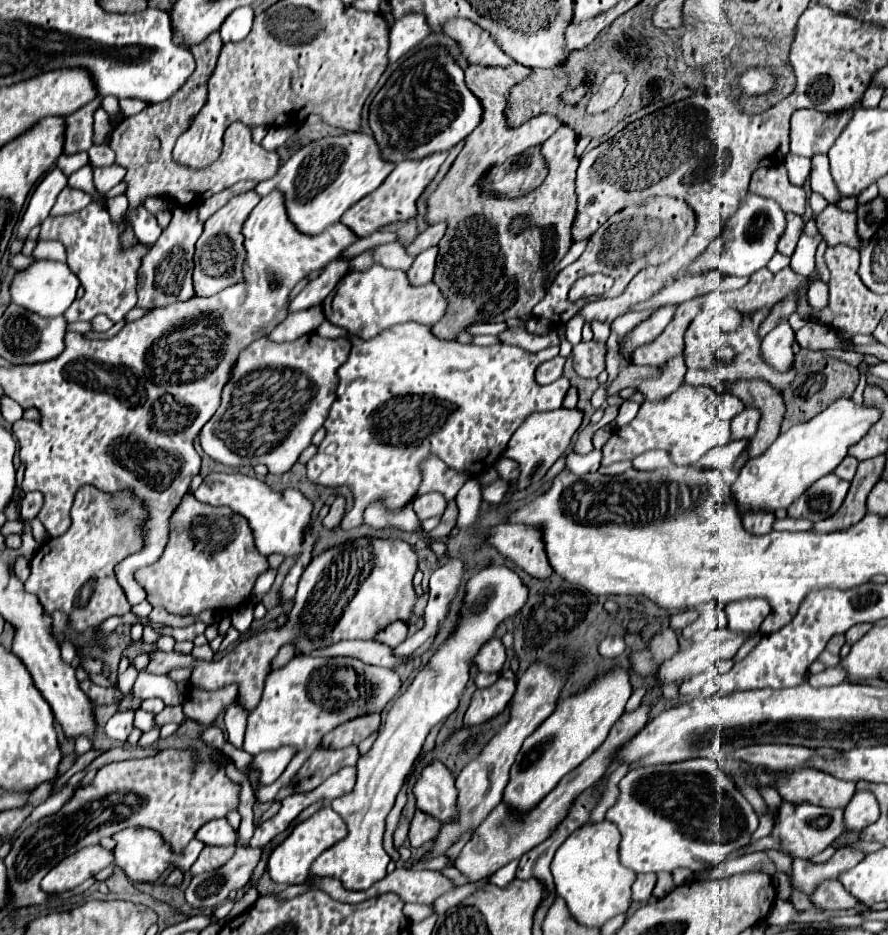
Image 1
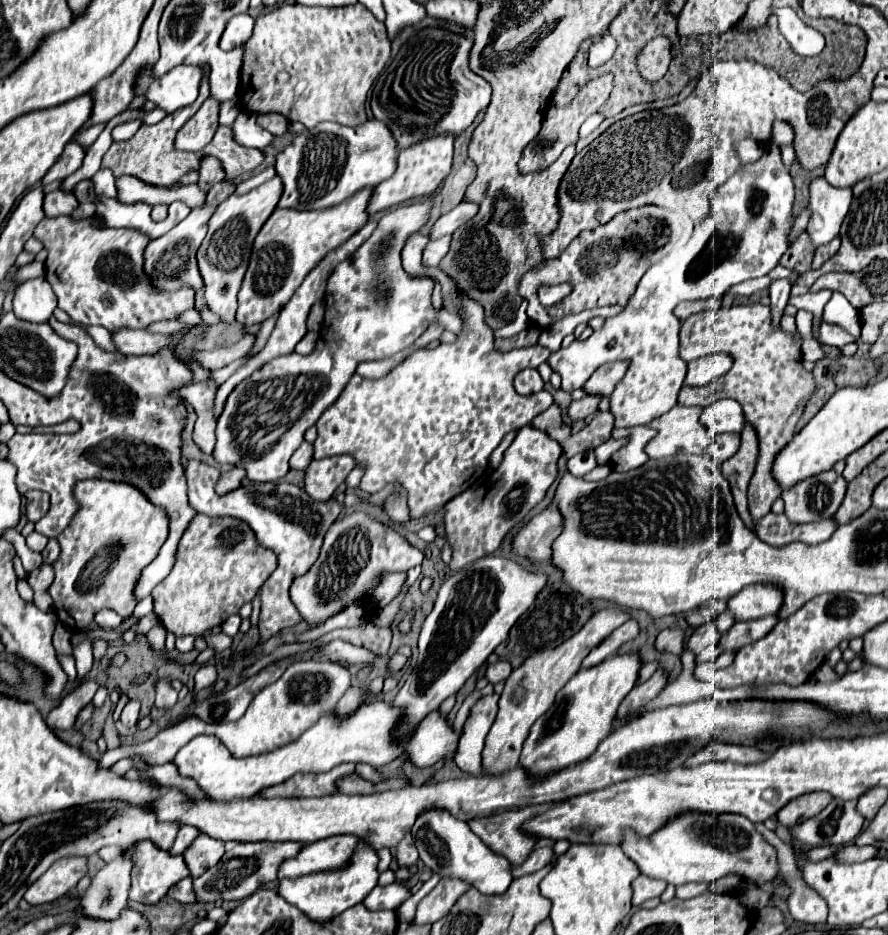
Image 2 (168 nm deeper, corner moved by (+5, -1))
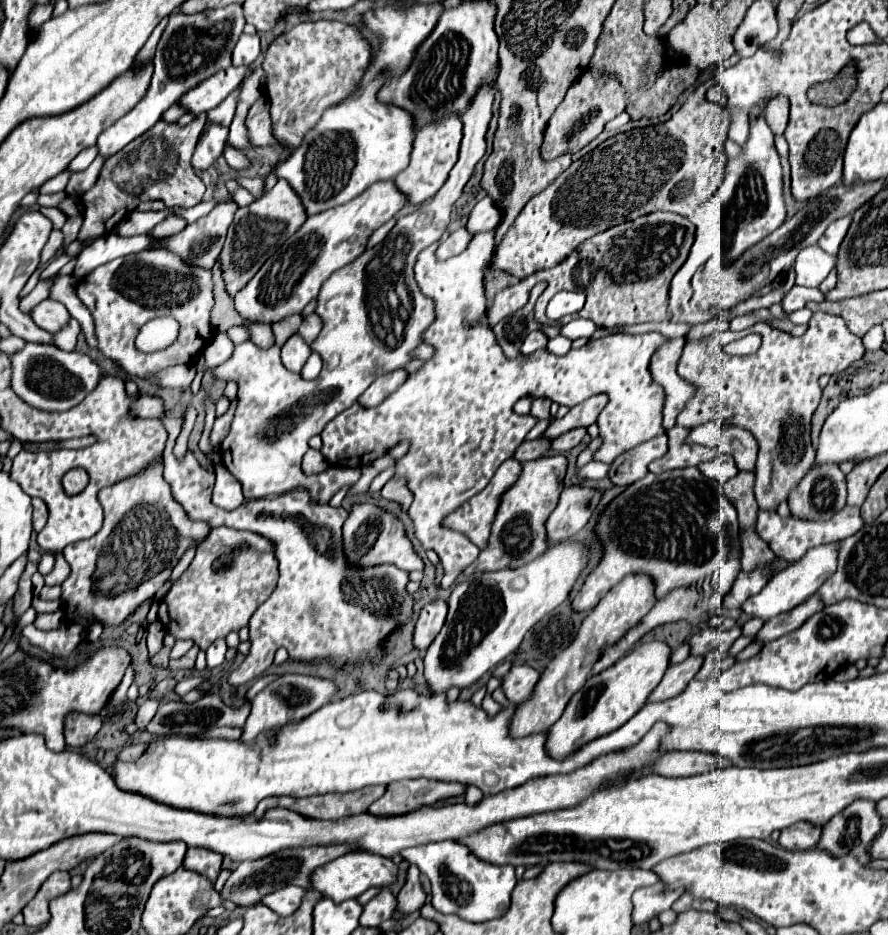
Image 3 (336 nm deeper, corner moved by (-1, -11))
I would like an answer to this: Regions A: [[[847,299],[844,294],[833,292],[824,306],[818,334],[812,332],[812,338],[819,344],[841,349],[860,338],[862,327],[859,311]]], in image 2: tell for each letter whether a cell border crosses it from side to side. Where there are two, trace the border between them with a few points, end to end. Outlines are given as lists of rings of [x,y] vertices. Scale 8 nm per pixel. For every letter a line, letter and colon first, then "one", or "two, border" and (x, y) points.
A: two, border (822, 319), (842, 326), (857, 339)

